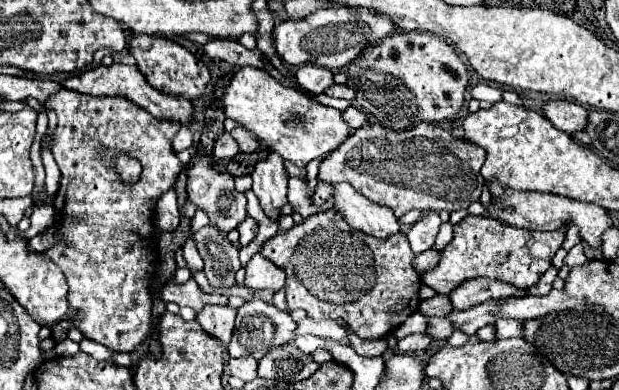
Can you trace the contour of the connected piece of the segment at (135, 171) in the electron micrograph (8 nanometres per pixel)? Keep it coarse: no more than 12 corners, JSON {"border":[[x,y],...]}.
{"border":[[117,155],[117,173],[125,183],[141,175],[137,159]]}

